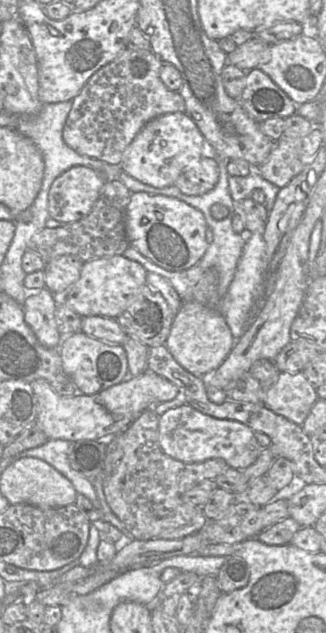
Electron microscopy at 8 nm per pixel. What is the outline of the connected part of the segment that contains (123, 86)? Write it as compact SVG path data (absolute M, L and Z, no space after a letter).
M125 49L112 62L96 71L72 100L63 129L64 142L80 155L120 165L125 150L145 124L165 114L186 112L179 92L169 90L161 81L159 73L162 65L163 61L153 51Z

